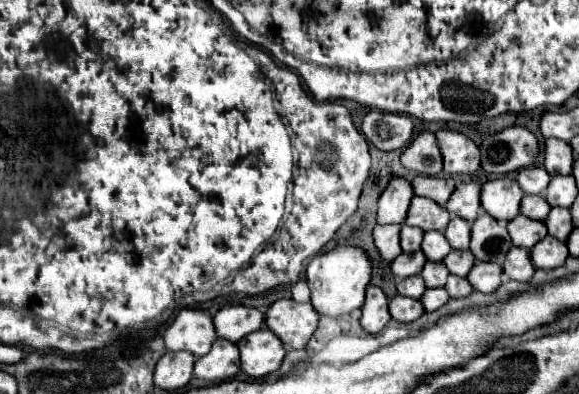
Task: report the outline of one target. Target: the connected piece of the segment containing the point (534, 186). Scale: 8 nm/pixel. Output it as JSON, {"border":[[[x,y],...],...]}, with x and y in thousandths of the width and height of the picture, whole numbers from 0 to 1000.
{"border":[[[910,424],[893,444],[893,464],[907,495],[934,495],[948,470],[948,454],[952,449],[938,424]]]}

